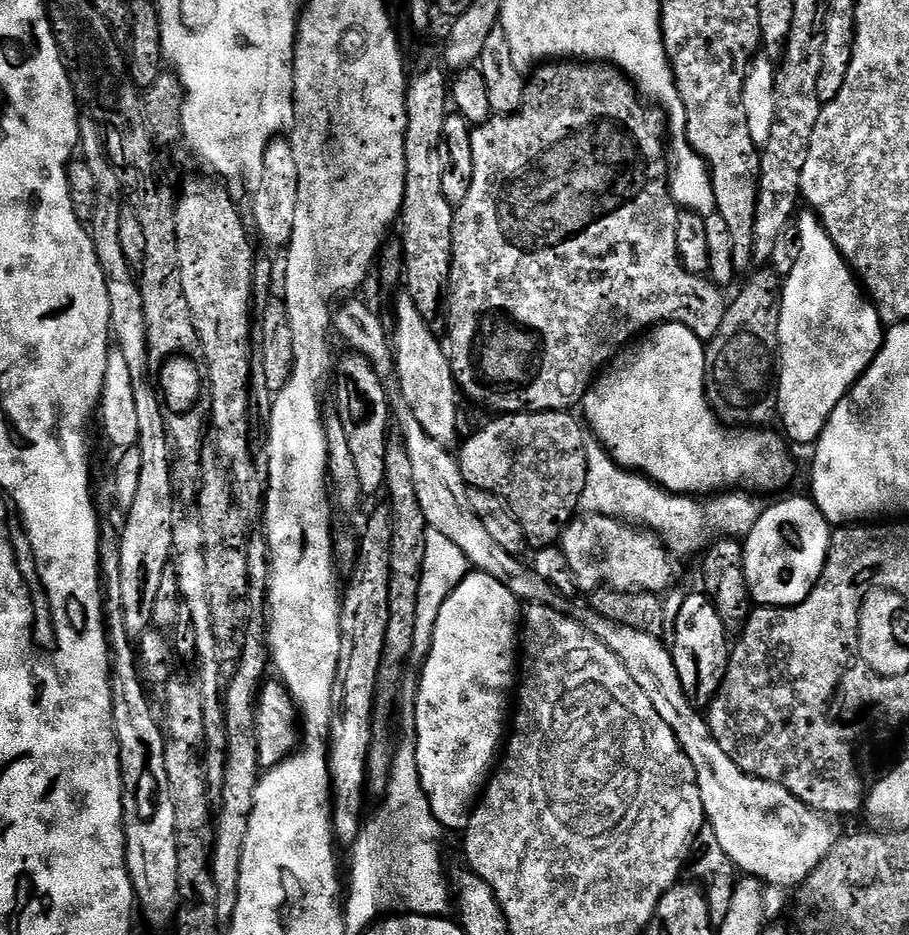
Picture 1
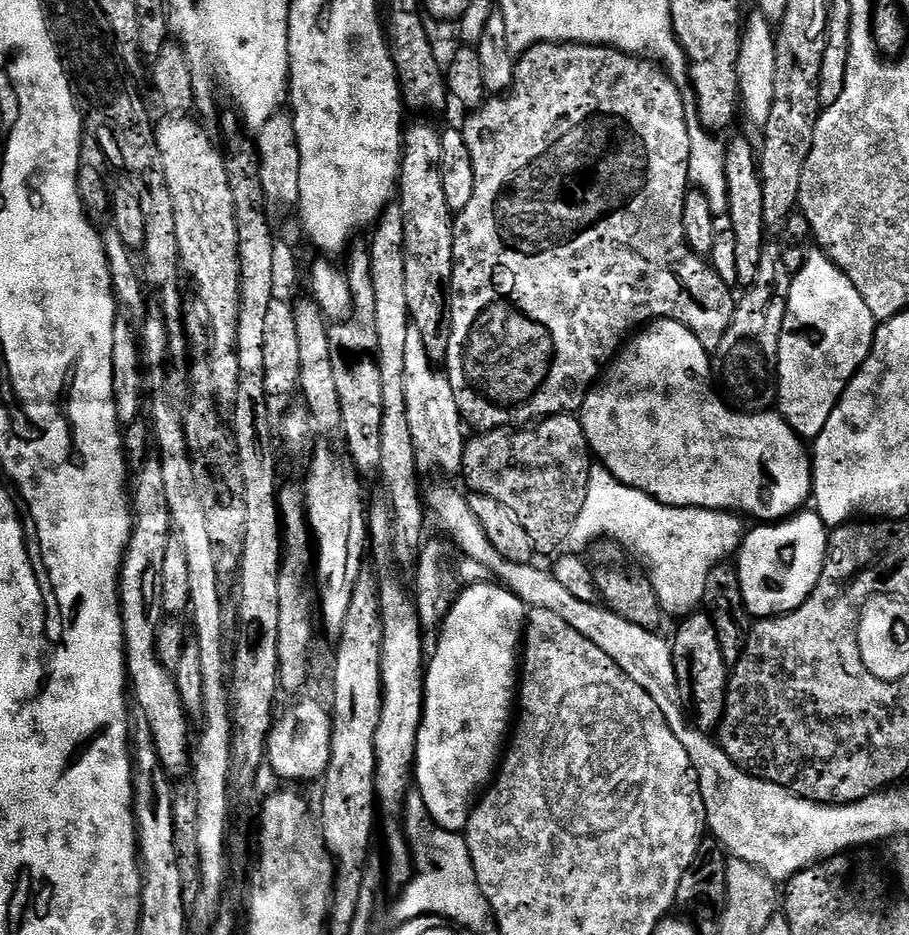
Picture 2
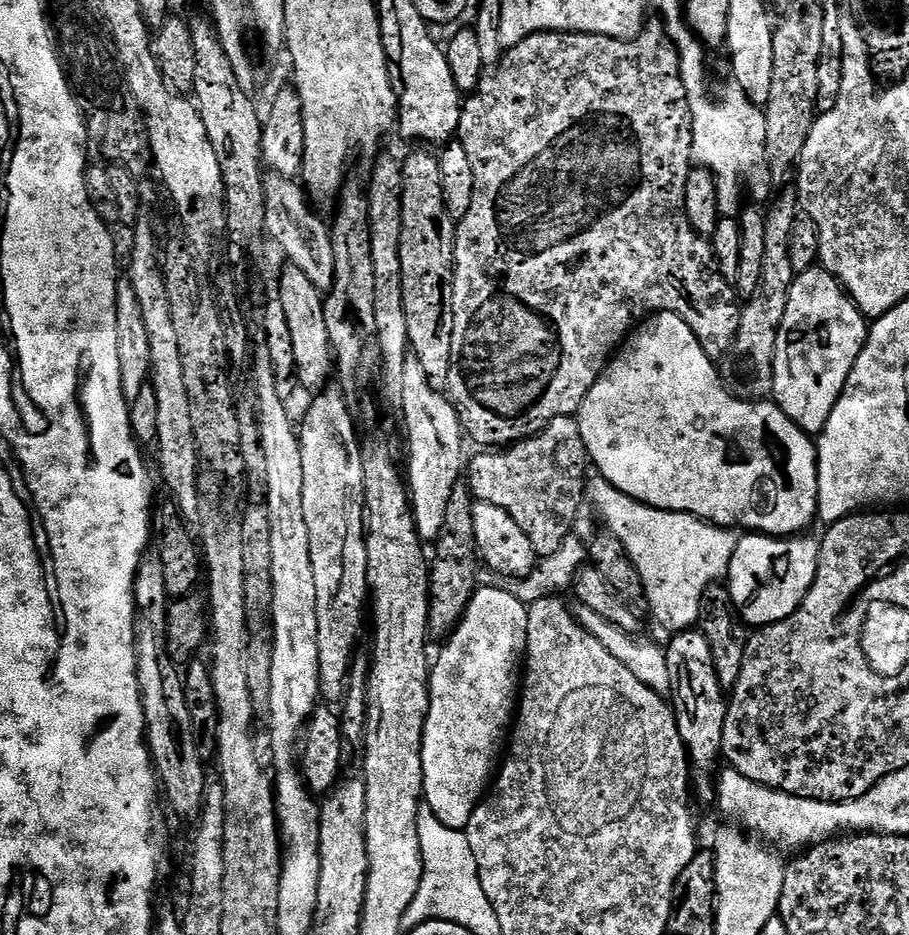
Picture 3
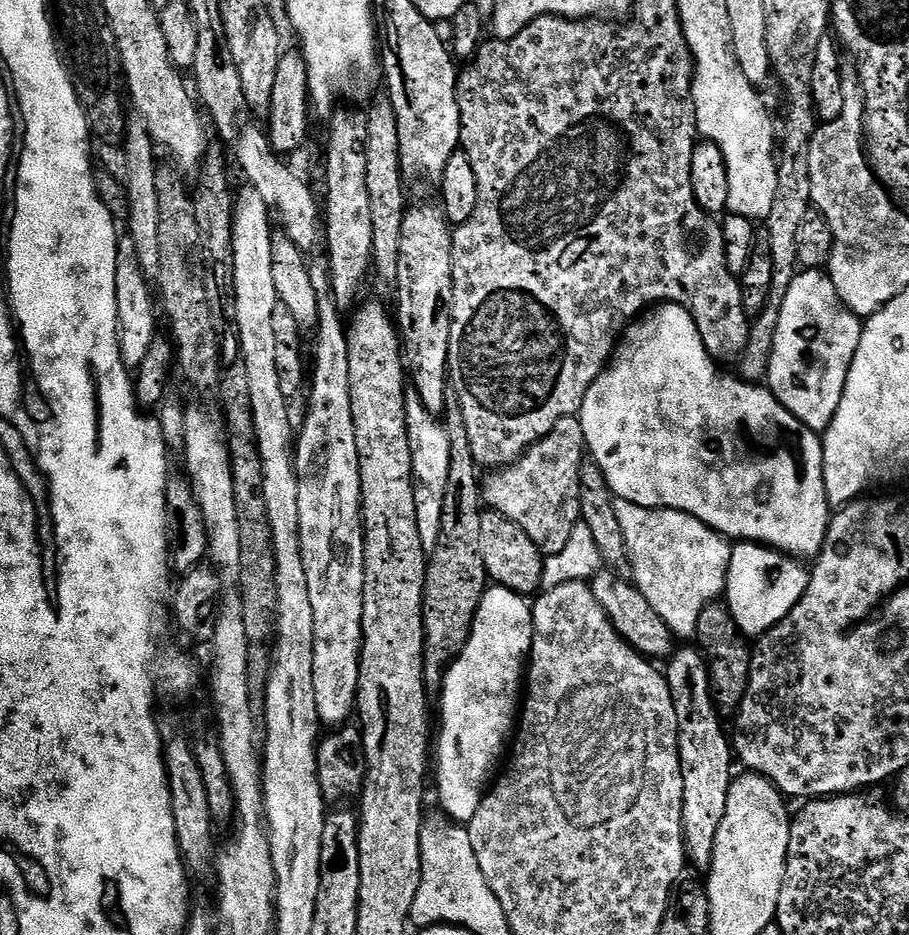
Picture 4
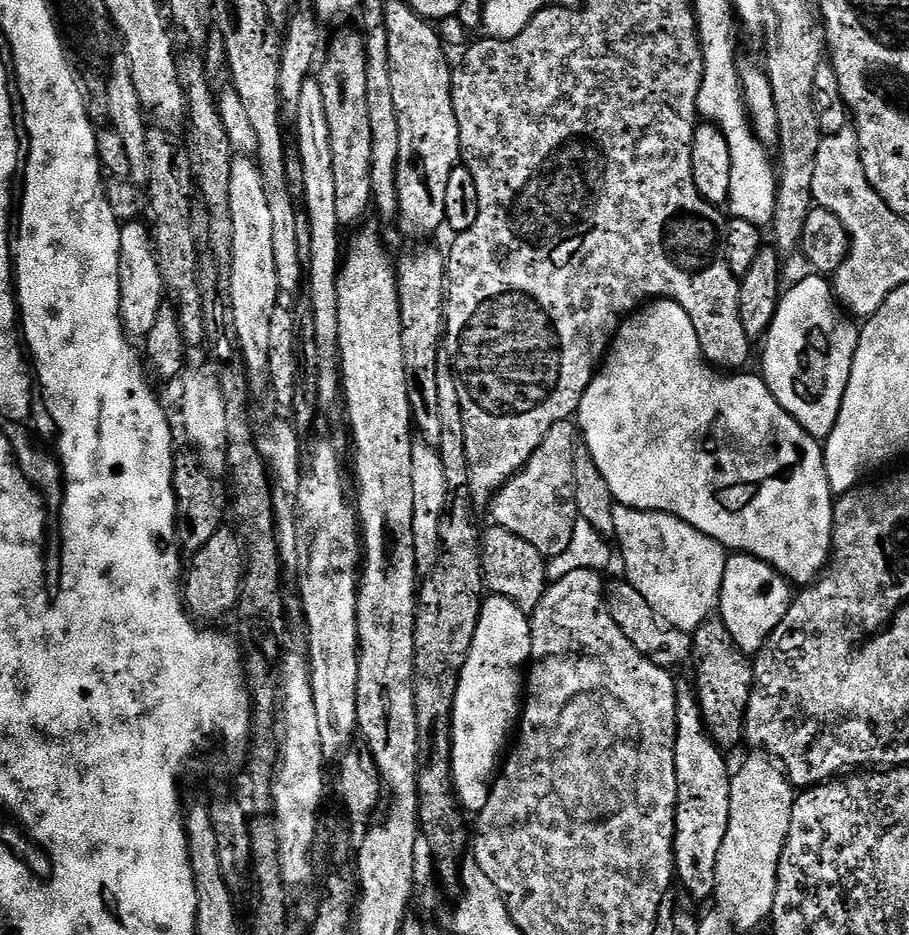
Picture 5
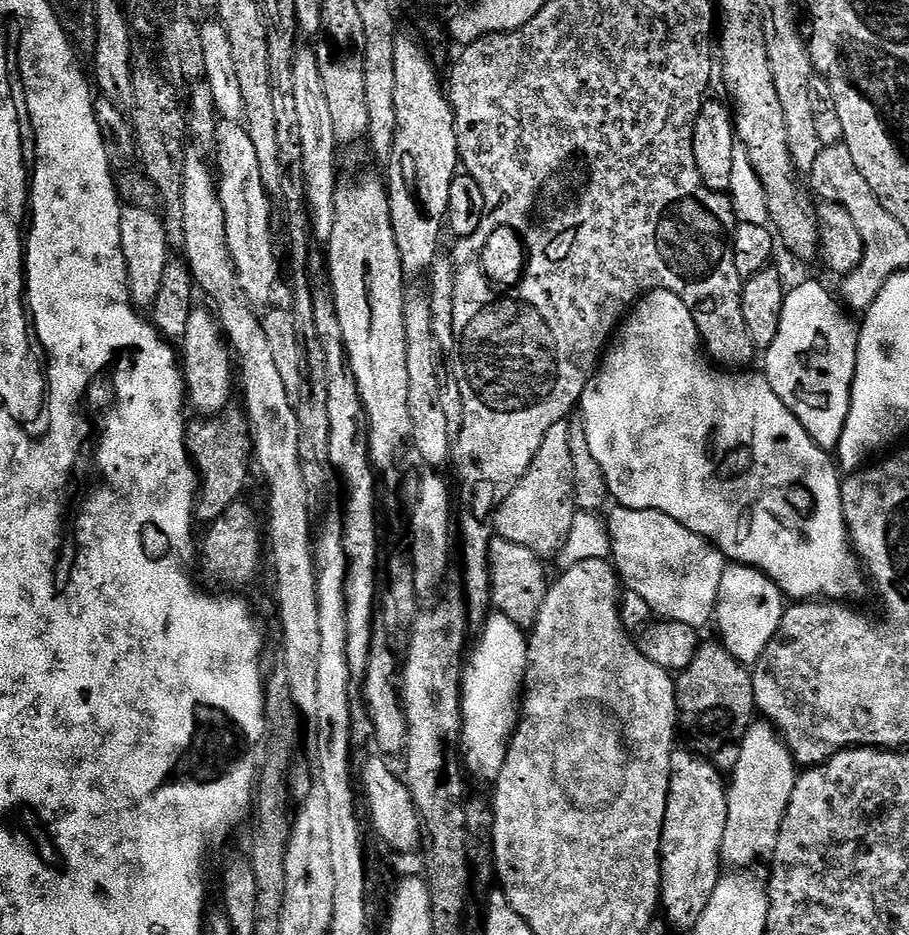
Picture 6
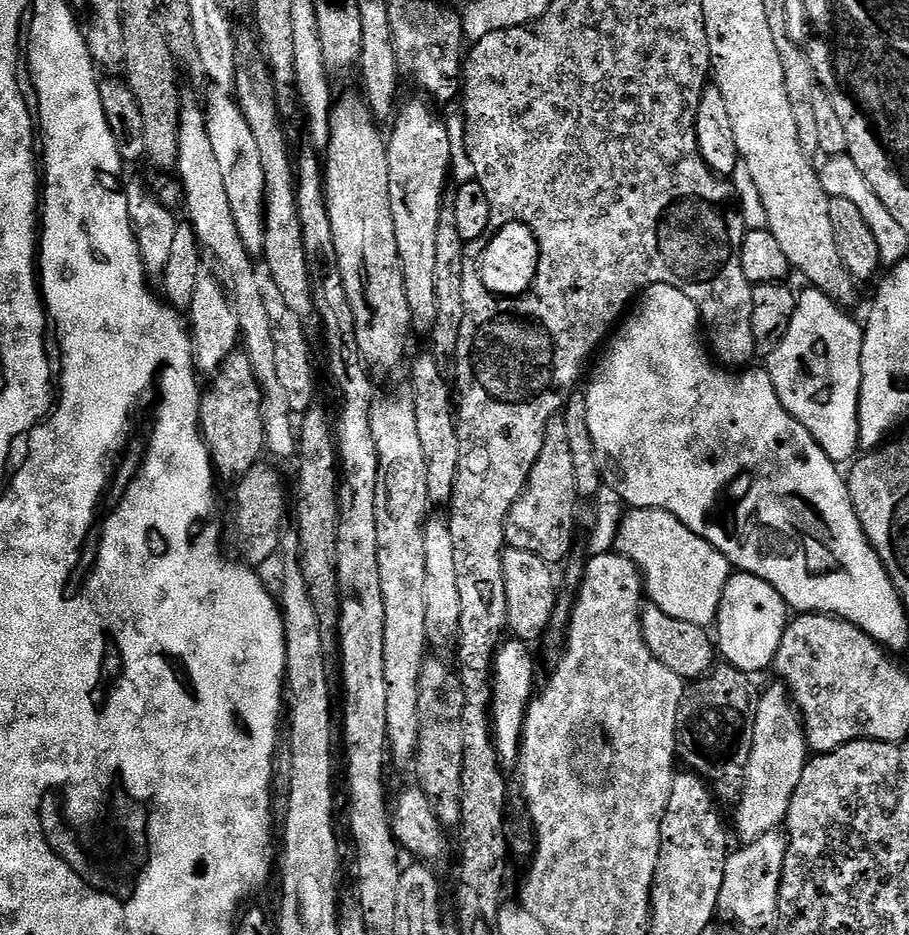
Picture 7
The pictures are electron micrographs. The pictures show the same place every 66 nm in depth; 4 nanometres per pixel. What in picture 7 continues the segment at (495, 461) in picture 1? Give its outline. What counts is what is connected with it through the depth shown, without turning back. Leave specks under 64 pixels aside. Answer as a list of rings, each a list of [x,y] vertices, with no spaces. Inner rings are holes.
[[[557,418],[546,426],[542,454],[538,454],[538,462],[528,479],[528,487],[518,502],[514,502],[506,518],[505,545],[538,554],[538,558],[550,566],[556,566],[559,560],[567,561],[573,555],[572,539],[576,536],[576,503],[578,497],[574,482],[574,458],[570,454],[566,422]]]

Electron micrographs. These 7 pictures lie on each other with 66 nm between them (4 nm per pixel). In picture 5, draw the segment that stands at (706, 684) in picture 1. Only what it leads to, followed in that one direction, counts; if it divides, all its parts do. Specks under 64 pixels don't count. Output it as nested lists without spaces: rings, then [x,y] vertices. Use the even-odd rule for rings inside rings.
[[[691,679],[676,680],[676,741],[674,742],[674,770],[678,778],[678,798],[676,799],[676,829],[674,830],[674,873],[678,884],[681,884],[696,900],[704,900],[716,890],[716,867],[718,850],[722,850],[722,838],[726,838],[726,826],[730,822],[730,786],[732,772],[724,761],[725,753],[708,737],[704,728],[704,719],[696,690]]]

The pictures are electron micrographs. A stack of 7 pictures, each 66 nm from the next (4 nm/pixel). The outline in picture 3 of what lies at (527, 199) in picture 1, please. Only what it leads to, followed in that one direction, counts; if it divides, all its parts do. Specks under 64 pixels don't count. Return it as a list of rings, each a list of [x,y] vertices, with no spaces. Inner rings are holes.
[[[649,19],[649,20],[648,20],[648,21],[647,21],[647,23],[645,23],[645,25],[644,25],[644,27],[643,27],[643,29],[642,29],[642,31],[640,31],[640,33],[639,33],[639,34],[637,34],[637,36],[635,36],[635,38],[634,38],[634,39],[632,39],[632,40],[619,40],[619,39],[618,39],[618,38],[610,38],[610,37],[609,37],[609,36],[599,36],[599,35],[598,35],[598,34],[586,34],[586,33],[585,33],[585,32],[539,32],[539,33],[538,33],[538,34],[534,34],[534,35],[533,35],[533,36],[527,36],[527,38],[526,38],[526,39],[524,39],[524,40],[523,40],[523,41],[522,41],[522,42],[518,42],[518,46],[514,46],[514,47],[513,47],[513,48],[510,48],[510,49],[507,49],[507,51],[505,51],[505,53],[504,53],[504,55],[503,55],[503,56],[501,56],[501,57],[500,57],[500,63],[499,63],[499,64],[497,64],[497,65],[495,65],[495,67],[493,67],[493,68],[492,68],[492,69],[491,69],[491,71],[489,71],[489,72],[488,72],[488,73],[487,73],[487,75],[485,75],[485,76],[484,76],[484,77],[483,77],[483,79],[482,79],[482,80],[481,80],[481,82],[480,82],[480,84],[479,84],[479,85],[478,85],[478,86],[477,86],[477,88],[476,88],[476,90],[475,90],[475,91],[474,91],[474,92],[472,92],[472,93],[471,93],[471,95],[469,95],[469,96],[468,96],[468,97],[467,97],[467,99],[465,99],[465,100],[464,100],[464,101],[463,101],[463,104],[462,104],[462,107],[461,107],[461,109],[460,109],[460,130],[459,130],[459,133],[458,133],[458,142],[459,142],[459,144],[461,144],[461,145],[462,145],[462,146],[466,146],[466,154],[470,154],[470,166],[474,166],[474,202],[470,202],[470,211],[468,211],[468,212],[467,212],[467,213],[466,213],[466,218],[462,218],[462,219],[461,219],[461,220],[460,220],[460,221],[459,221],[459,222],[458,222],[458,223],[457,223],[457,224],[456,224],[456,263],[455,263],[455,265],[454,265],[454,294],[453,294],[453,295],[452,295],[452,305],[453,305],[453,306],[454,306],[454,334],[453,334],[453,335],[452,335],[452,345],[451,345],[451,346],[450,346],[450,378],[449,378],[449,379],[448,379],[448,386],[447,386],[447,389],[446,389],[446,392],[447,392],[447,395],[448,395],[448,396],[449,396],[449,397],[450,397],[450,399],[451,399],[451,401],[452,401],[452,403],[453,403],[453,404],[455,404],[455,405],[456,405],[456,411],[457,411],[457,412],[459,412],[459,413],[460,413],[460,419],[461,419],[461,421],[463,421],[463,424],[462,424],[462,428],[463,428],[463,431],[464,431],[464,432],[465,432],[465,433],[466,433],[466,436],[467,436],[467,439],[468,439],[468,440],[469,440],[469,441],[471,441],[471,443],[472,443],[472,440],[473,440],[473,442],[474,442],[474,443],[476,443],[476,444],[480,444],[480,445],[476,445],[476,446],[479,446],[479,447],[480,447],[480,448],[481,448],[481,449],[484,449],[484,450],[496,450],[496,449],[499,449],[499,448],[500,448],[500,447],[501,447],[501,446],[507,446],[507,445],[509,445],[509,444],[514,444],[514,443],[516,443],[516,441],[518,441],[518,440],[526,440],[526,439],[528,439],[528,437],[529,437],[529,436],[534,436],[534,435],[536,435],[536,433],[538,433],[538,432],[541,432],[541,430],[543,430],[543,428],[544,428],[544,425],[546,425],[546,424],[549,424],[549,422],[550,422],[550,421],[552,421],[552,420],[553,420],[553,419],[554,419],[554,418],[562,418],[562,417],[563,417],[563,416],[576,416],[576,415],[577,415],[577,413],[579,413],[579,410],[580,410],[580,407],[581,407],[581,406],[582,406],[582,402],[583,402],[583,401],[584,401],[584,399],[585,399],[585,398],[586,398],[586,394],[587,394],[587,393],[588,393],[588,392],[589,392],[589,391],[590,391],[590,390],[591,390],[591,388],[592,388],[592,387],[593,387],[593,386],[594,386],[594,382],[595,382],[595,381],[596,381],[596,380],[597,380],[597,378],[599,378],[599,377],[600,377],[600,376],[602,376],[602,375],[603,375],[603,374],[604,374],[604,370],[605,370],[605,367],[606,367],[606,365],[607,365],[607,363],[608,363],[608,361],[609,361],[609,360],[611,360],[611,359],[612,359],[612,357],[613,357],[613,355],[614,355],[614,353],[615,353],[615,352],[616,352],[616,351],[617,351],[617,349],[619,349],[619,348],[620,348],[620,347],[621,347],[621,345],[623,345],[623,343],[624,343],[624,341],[625,341],[625,340],[627,340],[627,339],[628,339],[628,337],[629,337],[629,335],[630,335],[630,333],[631,333],[631,332],[632,332],[632,331],[633,331],[633,329],[635,329],[635,328],[636,328],[636,327],[637,327],[637,325],[639,325],[639,324],[640,324],[640,323],[641,323],[641,321],[643,321],[643,320],[644,320],[644,319],[645,319],[645,318],[647,318],[647,317],[649,317],[649,316],[651,316],[651,315],[653,315],[653,314],[655,314],[655,313],[658,313],[658,312],[673,312],[673,313],[674,313],[674,315],[676,315],[676,316],[680,316],[680,317],[681,317],[681,318],[682,318],[682,319],[684,319],[684,321],[685,321],[685,322],[686,322],[686,326],[690,326],[690,330],[694,330],[694,334],[695,334],[695,335],[696,335],[696,337],[697,337],[697,338],[698,338],[698,342],[699,342],[699,343],[700,343],[700,345],[701,345],[701,346],[702,346],[702,350],[703,350],[703,351],[704,351],[704,352],[705,352],[705,353],[706,353],[706,354],[707,354],[707,355],[708,355],[708,356],[709,356],[709,358],[711,358],[711,360],[713,360],[713,362],[719,362],[719,361],[721,361],[721,360],[723,360],[723,358],[724,358],[724,355],[725,355],[725,354],[727,354],[727,353],[728,353],[728,351],[729,351],[729,350],[730,350],[730,346],[731,346],[731,345],[732,345],[732,343],[733,343],[733,342],[734,342],[734,338],[735,338],[735,337],[736,337],[736,335],[737,335],[737,334],[738,334],[738,326],[739,326],[739,325],[740,325],[740,309],[741,309],[741,307],[742,307],[742,300],[741,300],[741,297],[740,297],[740,296],[739,296],[739,295],[738,295],[738,293],[737,293],[737,291],[736,291],[736,289],[735,289],[735,287],[733,287],[733,285],[732,285],[732,284],[731,284],[731,283],[730,283],[730,281],[729,281],[729,280],[727,280],[727,278],[725,278],[725,276],[724,276],[724,275],[723,275],[723,274],[721,274],[721,272],[720,272],[720,267],[719,267],[719,266],[718,266],[718,262],[717,262],[717,261],[716,261],[716,251],[714,251],[714,249],[713,249],[713,248],[712,248],[712,242],[711,242],[711,239],[709,239],[709,237],[706,237],[706,236],[699,236],[699,234],[697,234],[697,232],[696,232],[696,231],[695,231],[695,230],[694,230],[694,226],[693,226],[693,225],[692,225],[692,223],[691,223],[691,222],[690,222],[690,218],[689,218],[689,217],[688,217],[688,215],[687,215],[687,214],[686,214],[686,210],[685,210],[685,209],[684,209],[684,203],[685,203],[685,202],[686,202],[686,182],[687,182],[687,181],[688,181],[688,174],[689,174],[689,172],[691,172],[691,171],[692,171],[692,169],[693,169],[693,167],[694,167],[694,157],[693,157],[693,155],[692,155],[692,115],[691,115],[691,114],[690,114],[690,106],[689,106],[689,105],[688,105],[688,91],[687,91],[687,90],[686,90],[686,86],[685,86],[685,85],[684,85],[684,79],[683,79],[683,78],[681,78],[681,77],[680,77],[680,55],[678,55],[678,53],[677,53],[677,52],[676,52],[676,46],[675,46],[675,44],[673,44],[673,42],[672,42],[672,39],[670,39],[670,37],[668,37],[668,30],[667,30],[667,28],[666,28],[666,27],[665,27],[665,26],[664,26],[664,24],[663,24],[663,23],[661,23],[661,21],[660,21],[660,20],[659,20],[659,19],[656,19],[656,20],[652,20],[652,19]]]

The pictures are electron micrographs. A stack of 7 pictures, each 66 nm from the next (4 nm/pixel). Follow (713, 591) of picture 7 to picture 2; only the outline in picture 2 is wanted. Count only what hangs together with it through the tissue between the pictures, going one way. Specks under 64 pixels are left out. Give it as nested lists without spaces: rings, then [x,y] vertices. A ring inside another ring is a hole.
[[[594,466],[588,472],[586,502],[582,502],[578,518],[574,518],[570,544],[571,547],[576,547],[573,549],[584,550],[580,548],[586,547],[592,536],[609,536],[622,547],[629,548],[649,568],[646,579],[654,586],[654,594],[658,594],[665,613],[669,617],[680,618],[691,613],[703,601],[710,570],[717,568],[725,558],[735,557],[739,553],[746,535],[743,523],[745,521],[735,512],[711,512],[705,508],[675,508],[659,504],[650,494],[618,482],[618,478],[610,474],[610,470],[603,466]]]

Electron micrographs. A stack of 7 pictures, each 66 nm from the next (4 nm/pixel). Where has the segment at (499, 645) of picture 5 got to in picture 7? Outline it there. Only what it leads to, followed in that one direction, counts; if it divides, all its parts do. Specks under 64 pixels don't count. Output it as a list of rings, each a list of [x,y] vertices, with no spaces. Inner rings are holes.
[[[515,638],[505,639],[496,653],[492,674],[492,730],[496,737],[496,753],[505,765],[517,763],[520,738],[524,734],[524,715],[534,695],[532,683],[536,680],[536,664],[528,653],[529,645]]]

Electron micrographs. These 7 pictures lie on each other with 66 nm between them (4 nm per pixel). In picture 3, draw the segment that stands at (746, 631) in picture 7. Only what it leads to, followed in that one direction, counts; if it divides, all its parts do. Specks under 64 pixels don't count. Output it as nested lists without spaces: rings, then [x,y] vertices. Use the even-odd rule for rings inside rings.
[[[744,534],[737,539],[734,558],[730,558],[726,586],[745,625],[773,624],[794,614],[794,610],[804,601],[805,594],[816,581],[819,566],[820,545],[815,539],[812,541],[808,534]]]

